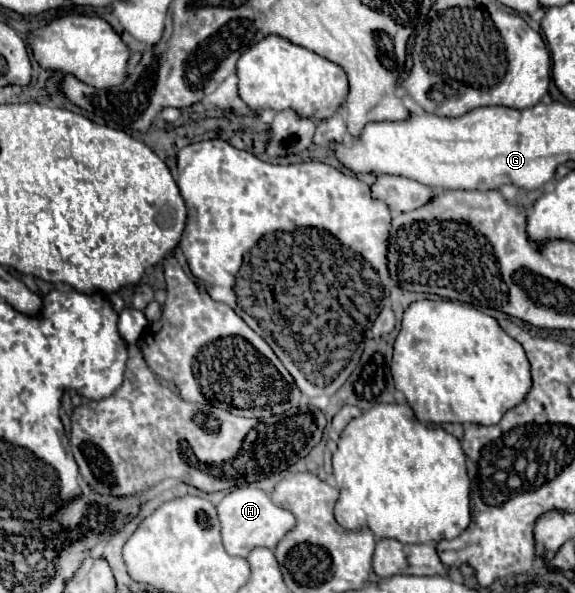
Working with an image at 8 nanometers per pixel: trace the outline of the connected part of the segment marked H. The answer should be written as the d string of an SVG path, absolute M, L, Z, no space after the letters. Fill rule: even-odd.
M235 488L229 492L217 506L219 522L221 522L221 538L227 554L231 556L247 556L253 548L265 546L275 548L277 542L295 526L295 516L271 502L271 498L259 488Z

